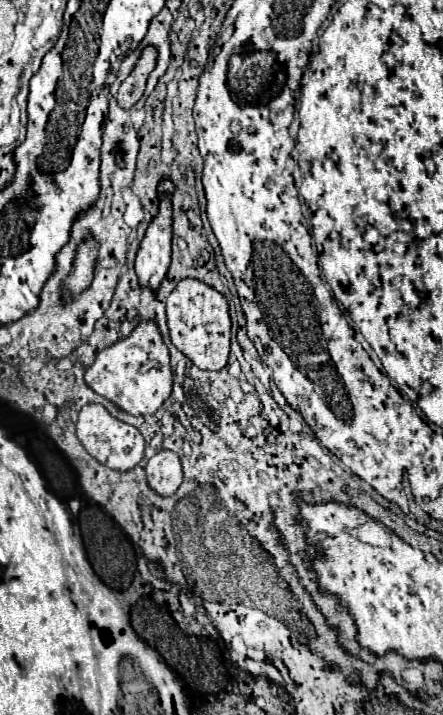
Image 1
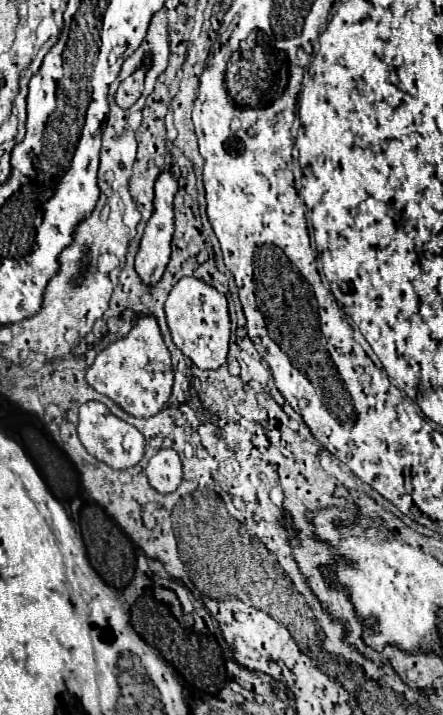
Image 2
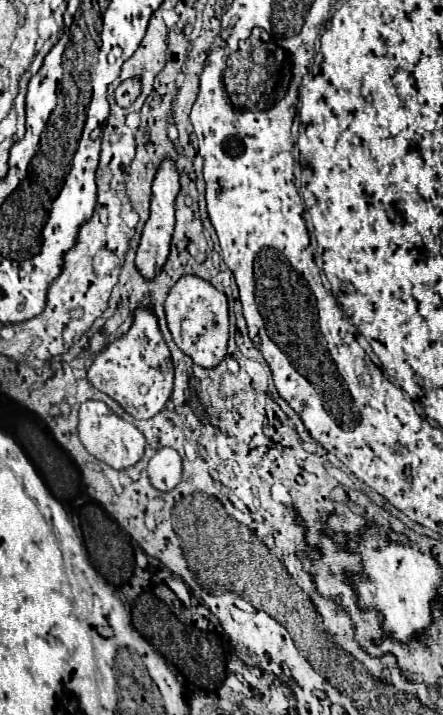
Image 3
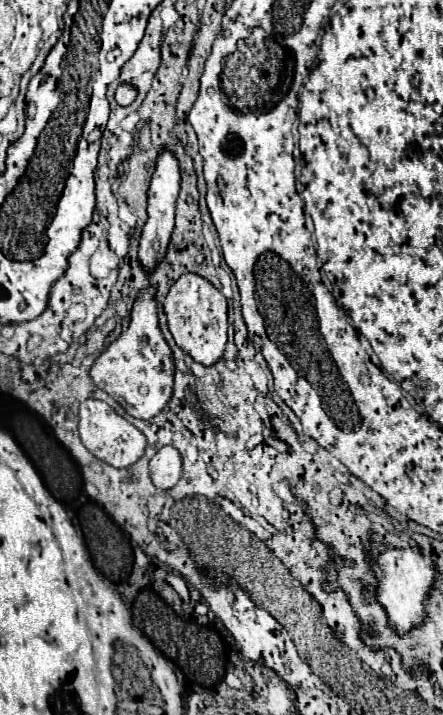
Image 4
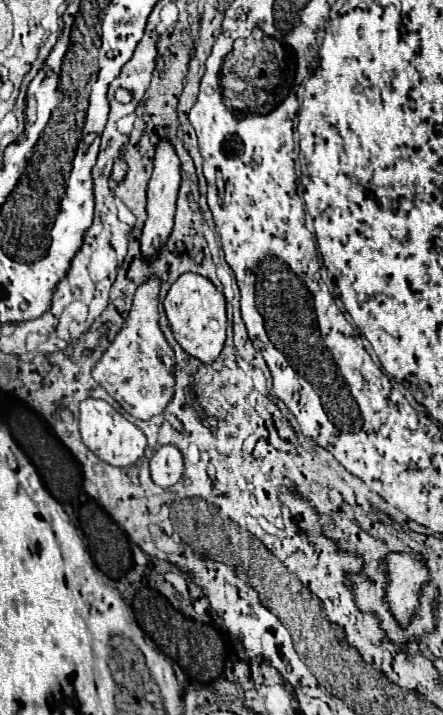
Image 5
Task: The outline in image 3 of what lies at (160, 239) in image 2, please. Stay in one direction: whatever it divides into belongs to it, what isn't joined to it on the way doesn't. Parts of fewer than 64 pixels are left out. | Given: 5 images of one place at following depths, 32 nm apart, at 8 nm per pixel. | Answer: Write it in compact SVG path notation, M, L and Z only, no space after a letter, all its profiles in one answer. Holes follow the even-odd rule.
M164 160L158 168L158 174L154 178L152 184L152 202L150 202L150 218L144 226L142 238L140 238L140 246L138 246L138 254L136 254L136 268L138 272L144 276L144 280L154 280L162 266L168 260L170 254L170 238L174 232L174 198L180 190L180 182L178 182L178 172L172 160Z

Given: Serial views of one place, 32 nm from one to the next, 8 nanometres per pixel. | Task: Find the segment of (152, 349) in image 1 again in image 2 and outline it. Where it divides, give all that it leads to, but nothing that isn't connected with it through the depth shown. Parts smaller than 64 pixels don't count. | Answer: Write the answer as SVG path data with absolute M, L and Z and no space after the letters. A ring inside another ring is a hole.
M142 316L128 336L106 346L86 370L86 380L96 392L108 396L136 418L154 416L166 404L172 392L172 378L170 352L162 340L156 320L150 316Z

